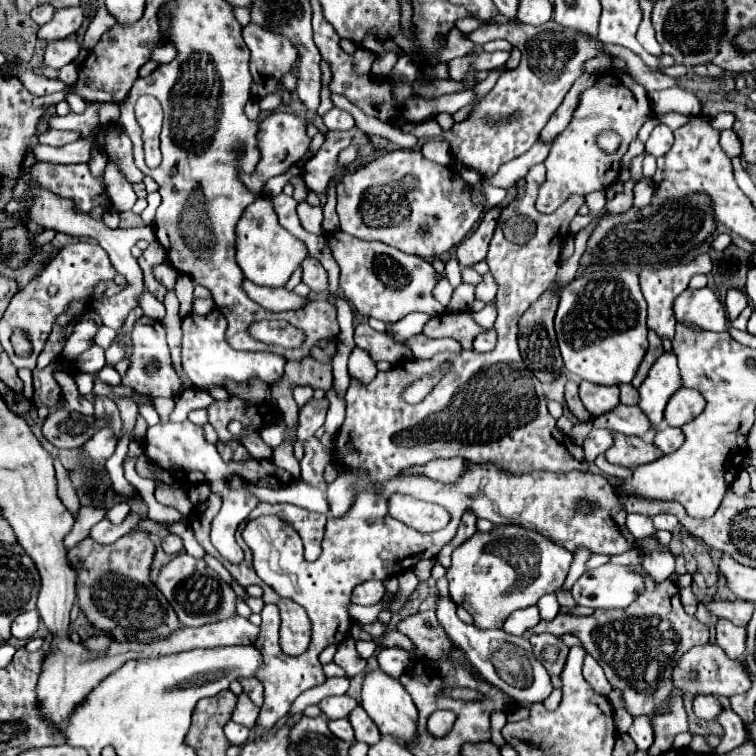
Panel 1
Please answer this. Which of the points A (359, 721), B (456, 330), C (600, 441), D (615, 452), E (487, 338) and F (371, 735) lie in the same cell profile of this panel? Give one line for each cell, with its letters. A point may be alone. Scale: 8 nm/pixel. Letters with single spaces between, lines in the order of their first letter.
A F
B
C
D
E

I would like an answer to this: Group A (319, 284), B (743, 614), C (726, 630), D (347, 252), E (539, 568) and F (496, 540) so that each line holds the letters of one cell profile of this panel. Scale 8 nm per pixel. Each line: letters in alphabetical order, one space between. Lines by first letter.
A
B
C
D
E F

